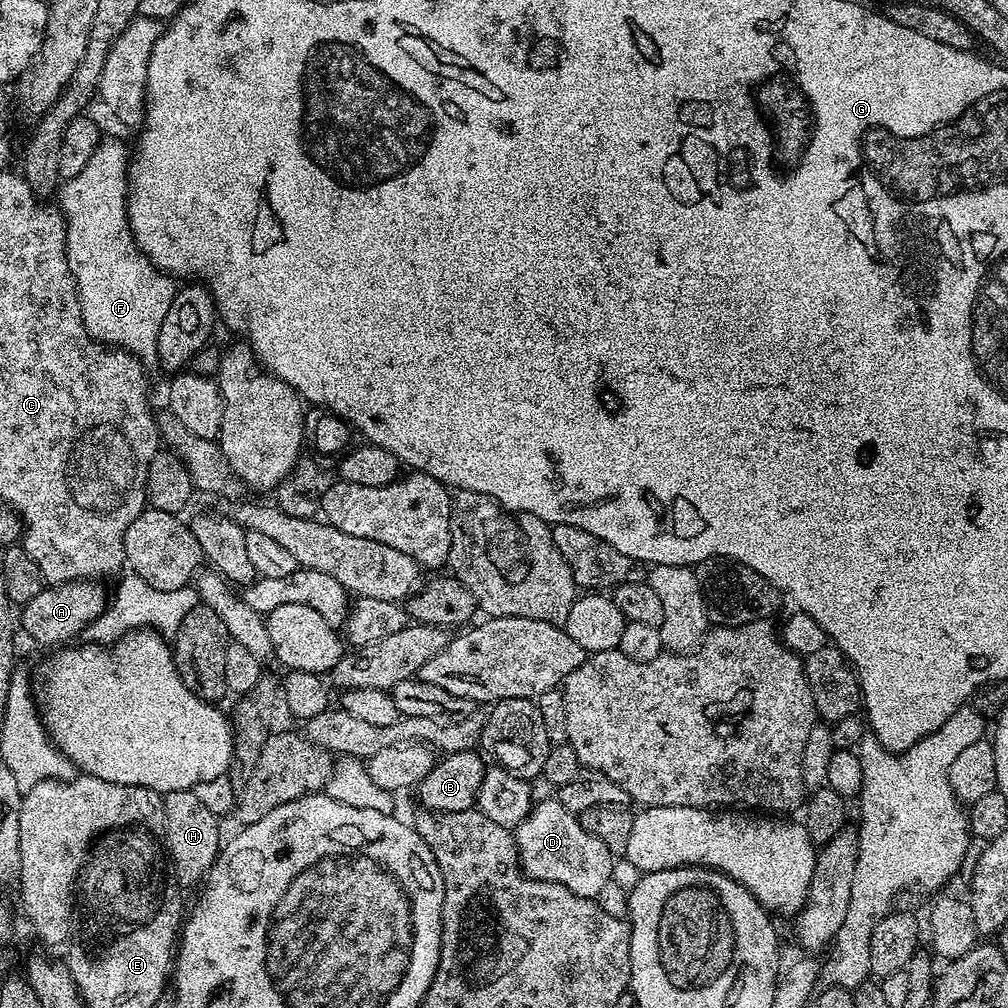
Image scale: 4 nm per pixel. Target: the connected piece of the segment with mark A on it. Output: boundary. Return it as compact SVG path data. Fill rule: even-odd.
M94 579L45 586L19 609L18 624L23 635L25 632L30 639L40 644L56 644L52 646L64 646L75 641L75 636L87 630L110 603L109 589L107 592L100 584L103 583L99 579Z

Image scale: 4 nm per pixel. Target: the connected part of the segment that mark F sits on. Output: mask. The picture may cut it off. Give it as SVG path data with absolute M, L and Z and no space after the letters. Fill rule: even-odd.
M105 135L94 150L90 162L78 170L74 178L59 185L58 207L66 226L66 254L72 275L76 278L76 293L80 296L80 309L88 335L105 346L124 348L144 363L145 369L160 368L158 358L158 330L162 330L162 318L170 310L170 302L176 296L177 281L167 272L154 267L148 255L136 245L128 225L128 166L130 148L116 136Z

